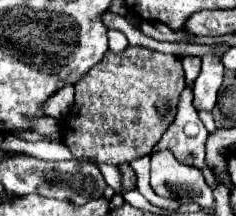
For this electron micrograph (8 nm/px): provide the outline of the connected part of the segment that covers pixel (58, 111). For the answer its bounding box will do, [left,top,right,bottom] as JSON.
[44,86,74,120]

